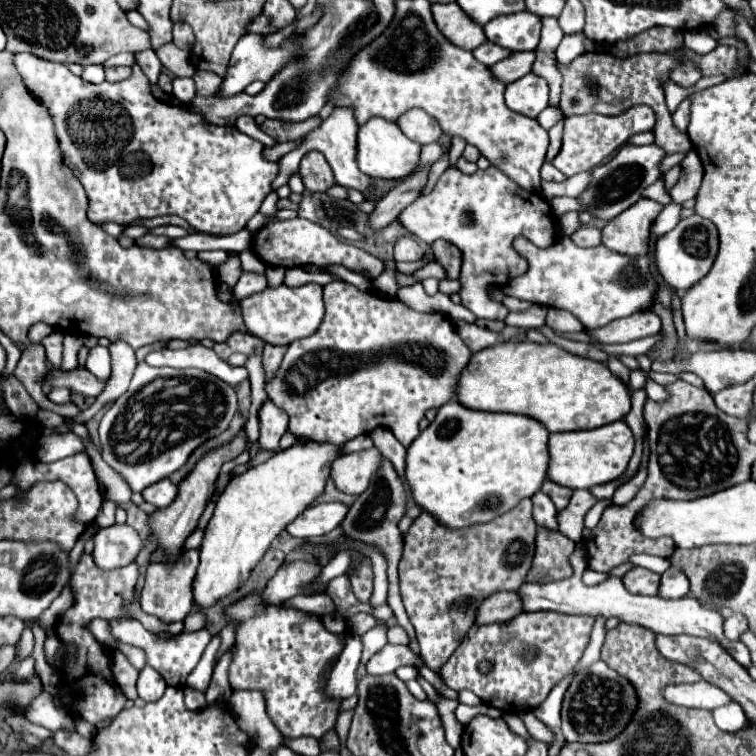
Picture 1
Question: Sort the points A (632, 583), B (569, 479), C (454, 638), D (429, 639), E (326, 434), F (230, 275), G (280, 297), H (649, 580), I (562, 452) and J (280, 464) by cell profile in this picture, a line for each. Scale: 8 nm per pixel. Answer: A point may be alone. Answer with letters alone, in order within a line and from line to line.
A H
B I
C D
E
F
G
J

